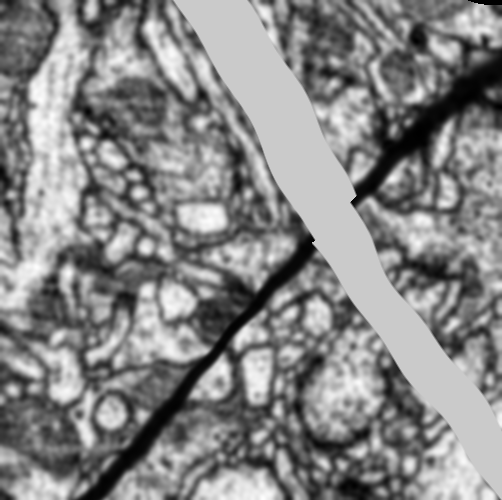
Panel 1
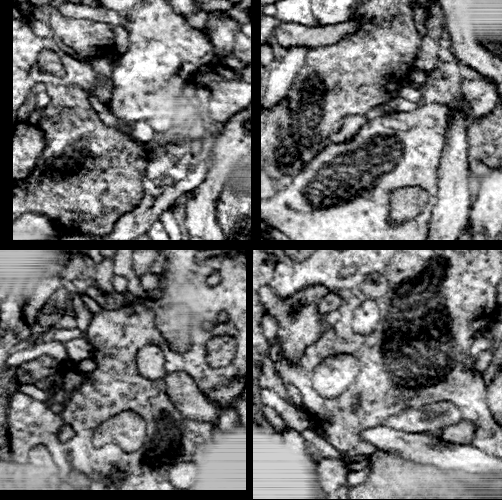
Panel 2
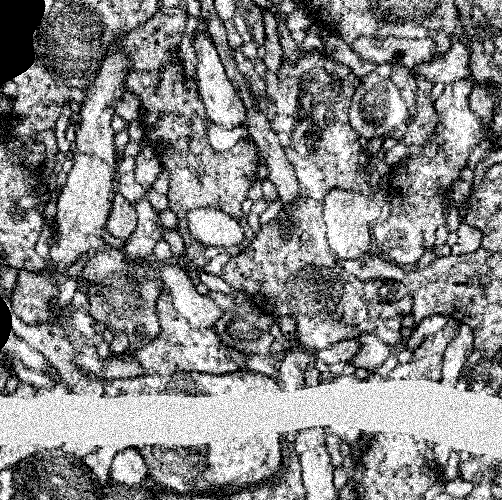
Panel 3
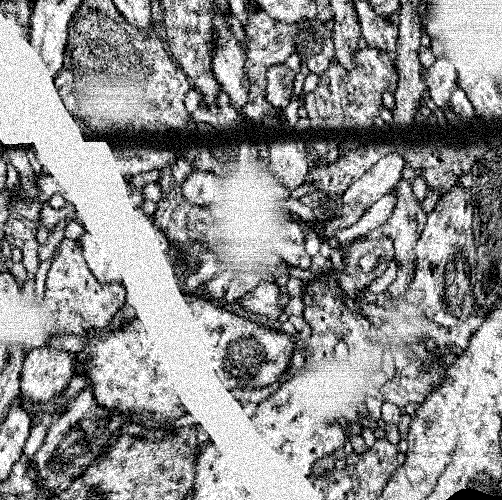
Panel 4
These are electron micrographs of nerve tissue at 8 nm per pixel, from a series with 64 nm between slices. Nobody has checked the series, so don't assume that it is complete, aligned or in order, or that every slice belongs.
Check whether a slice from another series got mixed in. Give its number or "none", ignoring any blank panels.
2

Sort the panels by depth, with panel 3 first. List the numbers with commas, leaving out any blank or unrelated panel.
3, 1, 4

